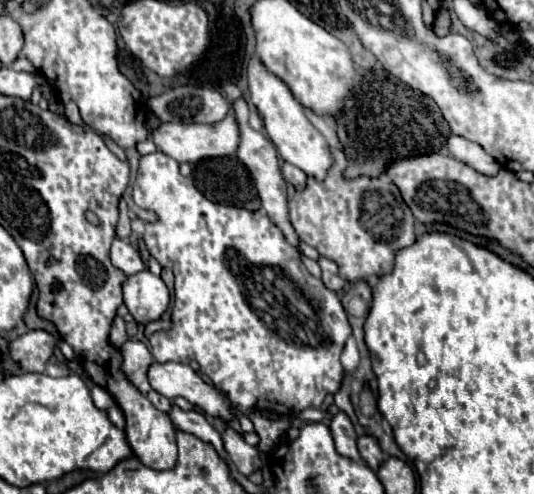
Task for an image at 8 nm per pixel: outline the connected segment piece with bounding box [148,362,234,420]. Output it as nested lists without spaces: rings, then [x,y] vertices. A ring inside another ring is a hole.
[[[152,362],[148,368],[148,380],[158,394],[170,400],[182,396],[206,414],[220,416],[222,420],[230,420],[234,416],[234,408],[226,402],[222,392],[202,382],[202,378],[188,364]]]

